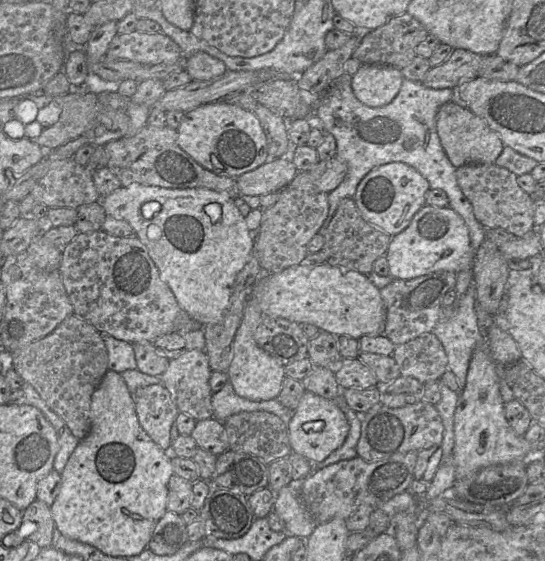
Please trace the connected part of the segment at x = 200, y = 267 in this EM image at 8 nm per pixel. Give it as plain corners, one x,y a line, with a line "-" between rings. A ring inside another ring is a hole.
132,183
129,186
121,186
113,191
107,197
98,200
101,201
106,215
127,221
135,231
135,236
146,246
147,252
158,269
161,280
171,289
179,306
185,310
195,321
202,326
209,323
216,323
222,319
230,304
231,290
238,273
244,268
249,261
254,249
255,236
254,232
248,229
245,217
241,214
234,203
234,198
226,192
216,191
208,188
164,188
160,186
143,185
-
149,201
157,201
161,204
161,209
152,218
146,219
141,214
141,206

